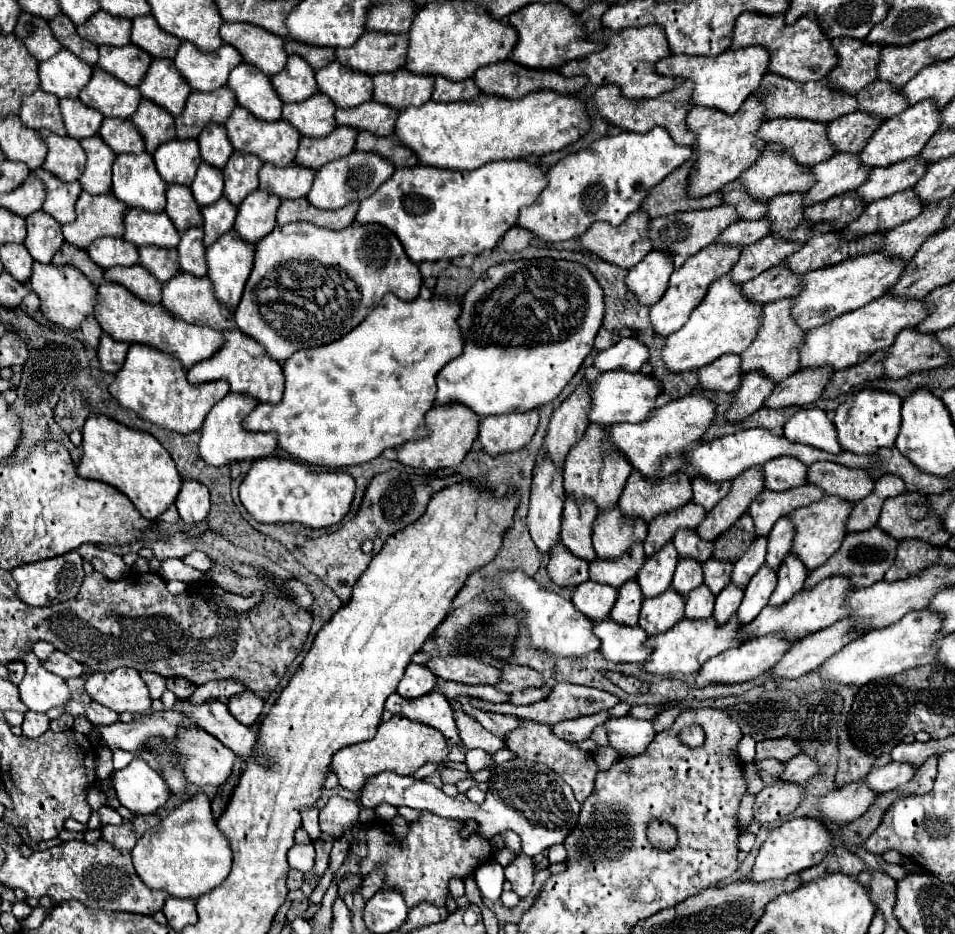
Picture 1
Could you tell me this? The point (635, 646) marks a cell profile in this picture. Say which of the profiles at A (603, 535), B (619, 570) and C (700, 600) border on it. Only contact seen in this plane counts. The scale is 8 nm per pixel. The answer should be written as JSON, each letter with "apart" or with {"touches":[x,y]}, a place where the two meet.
{"A":"apart","B":"apart","C":"apart"}

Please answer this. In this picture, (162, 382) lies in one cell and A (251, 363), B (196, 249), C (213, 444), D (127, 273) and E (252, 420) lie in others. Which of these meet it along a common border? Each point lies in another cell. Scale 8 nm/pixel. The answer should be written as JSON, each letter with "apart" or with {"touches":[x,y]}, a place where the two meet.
{"A":{"touches":[206,382]},"B":"apart","C":{"touches":[211,408]},"D":"apart","E":"apart"}

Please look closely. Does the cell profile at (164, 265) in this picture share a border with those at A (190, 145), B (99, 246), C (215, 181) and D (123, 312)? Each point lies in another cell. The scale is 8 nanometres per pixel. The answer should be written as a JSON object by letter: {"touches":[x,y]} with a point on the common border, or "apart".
{"A":"apart","B":{"touches":[138,255]},"C":"apart","D":"apart"}

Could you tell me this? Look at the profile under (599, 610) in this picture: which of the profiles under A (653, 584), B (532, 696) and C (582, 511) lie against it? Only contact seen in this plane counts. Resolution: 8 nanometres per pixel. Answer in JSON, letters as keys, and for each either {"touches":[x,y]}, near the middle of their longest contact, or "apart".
{"A":"apart","B":"apart","C":"apart"}

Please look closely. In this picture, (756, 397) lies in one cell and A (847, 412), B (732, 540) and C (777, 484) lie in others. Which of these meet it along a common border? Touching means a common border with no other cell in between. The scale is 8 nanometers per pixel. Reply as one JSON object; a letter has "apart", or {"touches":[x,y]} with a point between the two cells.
{"A":"apart","B":"apart","C":"apart"}

